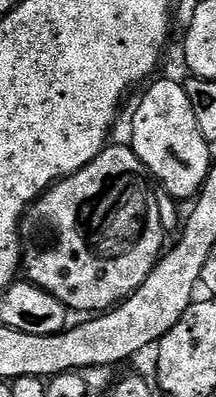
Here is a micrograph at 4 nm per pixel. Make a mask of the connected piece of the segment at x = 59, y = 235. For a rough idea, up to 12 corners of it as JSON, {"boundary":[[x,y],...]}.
{"boundary":[[105,146],[20,220],[27,282],[73,312],[165,250],[150,175]]}

